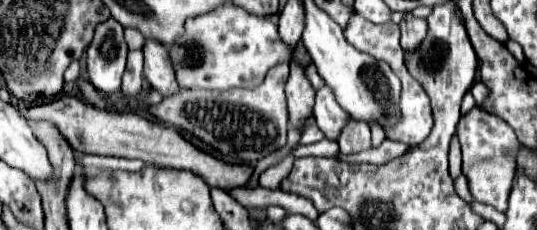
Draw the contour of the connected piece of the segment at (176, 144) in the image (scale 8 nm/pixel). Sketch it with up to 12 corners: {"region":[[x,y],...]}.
{"region":[[75,96],[23,110],[75,152],[139,158],[245,186],[253,168],[225,164],[177,130],[137,114],[99,114]]}

